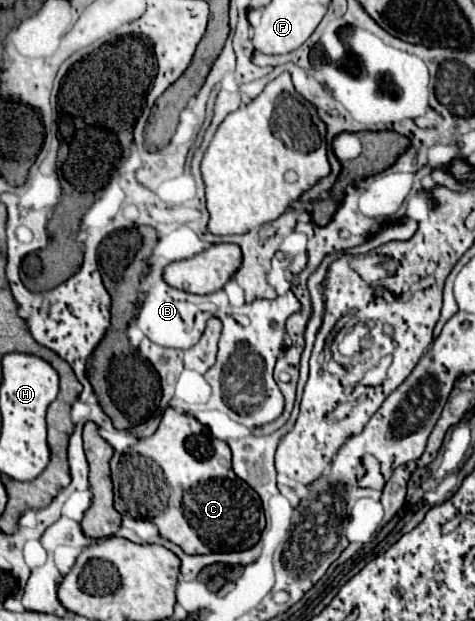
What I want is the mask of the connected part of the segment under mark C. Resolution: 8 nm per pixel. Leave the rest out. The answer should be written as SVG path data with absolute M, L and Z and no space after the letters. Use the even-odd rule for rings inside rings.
M166 409L156 433L148 439L140 439L134 447L120 453L114 452L110 459L112 483L114 483L114 507L130 517L152 521L160 535L176 543L184 553L232 553L244 551L258 543L260 533L266 527L262 501L258 493L240 481L230 465L230 449L224 441L214 439L202 423L194 417Z

